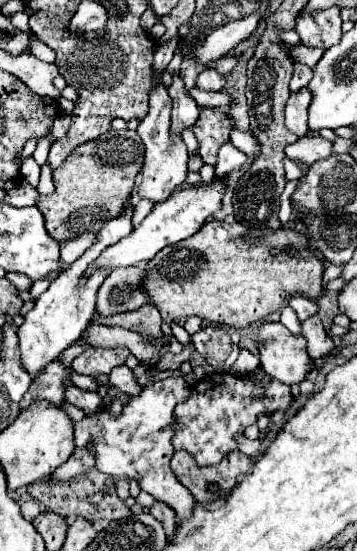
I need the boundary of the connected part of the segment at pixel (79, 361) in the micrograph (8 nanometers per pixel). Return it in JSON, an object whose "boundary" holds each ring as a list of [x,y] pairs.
{"boundary":[[[87,349],[83,355],[75,357],[73,369],[81,375],[97,377],[97,375],[109,375],[111,369],[125,365],[125,359],[129,357],[129,349]]]}

